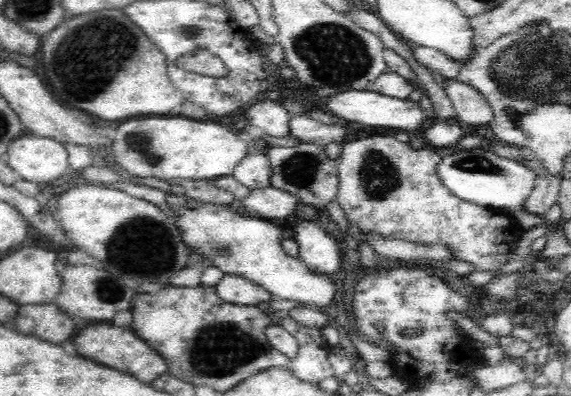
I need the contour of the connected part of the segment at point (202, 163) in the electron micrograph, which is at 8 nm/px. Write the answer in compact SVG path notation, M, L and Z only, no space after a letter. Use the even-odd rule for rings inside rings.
M142 118L128 120L112 132L114 160L131 176L160 178L162 180L202 180L232 175L235 166L246 156L246 142L236 138L230 130L212 122L196 122L188 118Z

